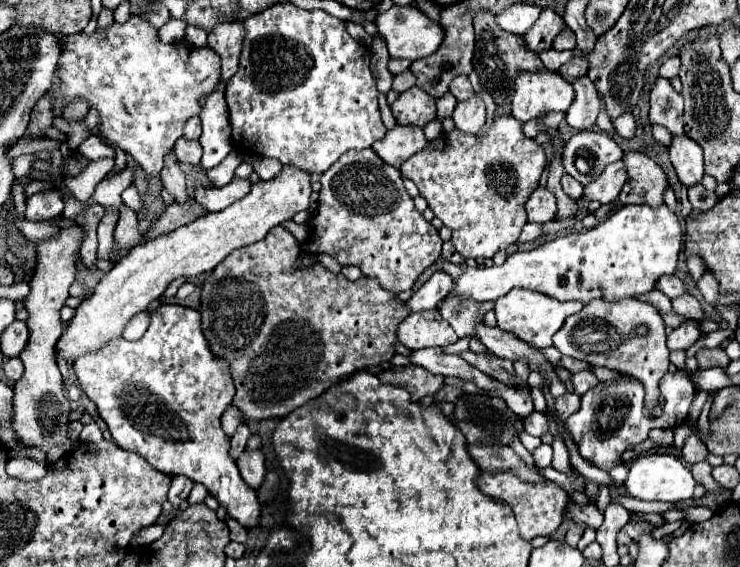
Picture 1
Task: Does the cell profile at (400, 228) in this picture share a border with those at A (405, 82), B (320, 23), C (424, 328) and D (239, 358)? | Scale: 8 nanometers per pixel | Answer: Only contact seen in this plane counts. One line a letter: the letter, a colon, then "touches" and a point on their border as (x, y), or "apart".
A: apart
B: touches (342, 155)
C: apart
D: touches (380, 283)

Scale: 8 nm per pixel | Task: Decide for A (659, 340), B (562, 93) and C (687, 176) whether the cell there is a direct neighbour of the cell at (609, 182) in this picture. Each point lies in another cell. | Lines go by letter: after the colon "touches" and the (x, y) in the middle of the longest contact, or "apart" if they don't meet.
A: apart
B: apart
C: apart

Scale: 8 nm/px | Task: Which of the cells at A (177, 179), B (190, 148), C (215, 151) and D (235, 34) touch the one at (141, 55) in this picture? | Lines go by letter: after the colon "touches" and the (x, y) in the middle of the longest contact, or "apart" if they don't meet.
A: touches (162, 167)
B: touches (175, 142)
C: touches (204, 95)
D: touches (219, 59)

